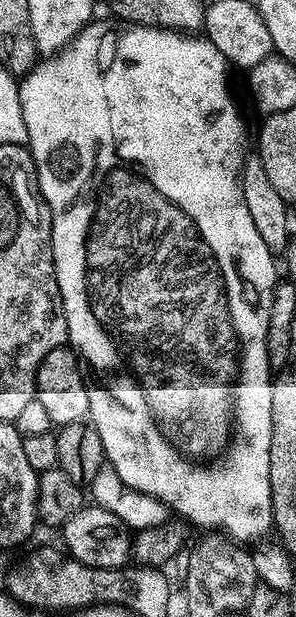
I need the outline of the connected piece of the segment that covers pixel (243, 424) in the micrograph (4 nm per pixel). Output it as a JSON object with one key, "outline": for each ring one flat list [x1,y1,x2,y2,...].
{"outline":[[89,24,79,32,62,53,44,60,47,61,44,65,43,62,36,64,35,68,26,74,23,80,19,81,19,98,27,128,26,148,30,149,31,158,35,160,35,170,39,176,39,193,51,212,51,246,53,247,57,283,63,296,63,310,67,320,67,340,70,348,75,350,81,358,82,364,89,370,89,380,87,381,89,421,90,424,94,425,97,435,101,435,101,447,106,464,117,471,117,475,129,488,161,502,170,512,172,509,173,512,180,513,180,515,175,515,182,518,184,522,190,523,192,526,194,526,193,524,200,525,203,529,211,529,207,531,218,531,230,538,232,542,245,543,243,541,255,541,258,537,265,536,267,532,270,534,273,529,271,492,269,491,269,443,273,443,273,391,271,390,273,370,269,363,267,336,269,335,269,307,273,303,273,291,277,284,277,276,275,277,276,254,265,243,265,239,261,239,261,234,257,231,257,226,249,215,249,207,245,207,245,195,241,191,239,172,243,170,243,158,245,156,243,144,247,141,247,129,243,126,243,117,239,114,238,103,231,98,231,85,227,82,229,62,211,41,197,38,193,35,182,35,168,29,154,29,148,25,131,25,119,30,114,29,111,25]]}

